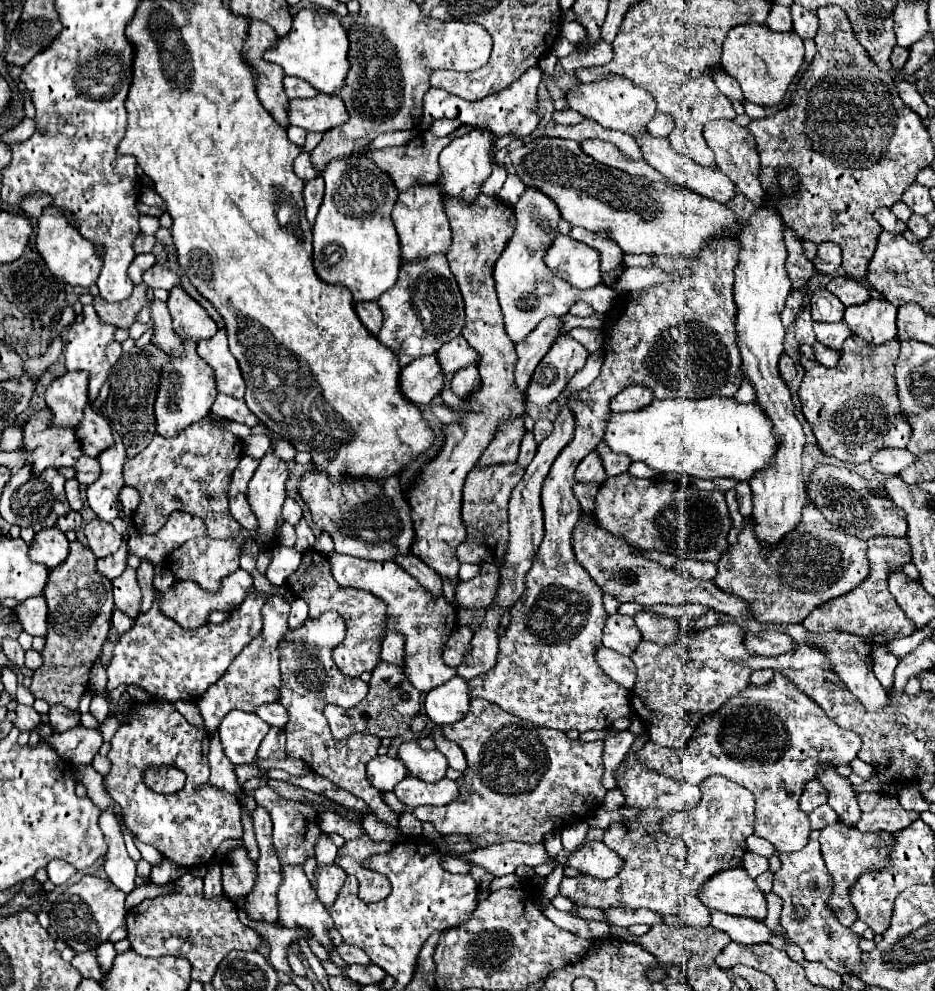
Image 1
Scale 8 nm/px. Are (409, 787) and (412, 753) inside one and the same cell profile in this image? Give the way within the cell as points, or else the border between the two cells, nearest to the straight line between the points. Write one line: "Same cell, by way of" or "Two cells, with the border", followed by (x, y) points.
Two cells, with the border (408, 776), (411, 776), (412, 778), (417, 778), (419, 781), (422, 781), (423, 783), (439, 782), (442, 781), (445, 777)

